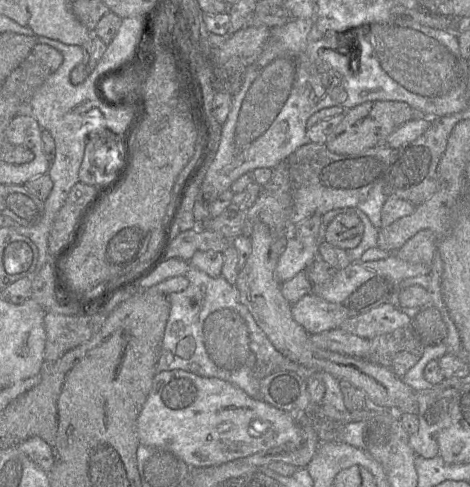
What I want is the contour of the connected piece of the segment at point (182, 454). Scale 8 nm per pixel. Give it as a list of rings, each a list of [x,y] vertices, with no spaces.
[[[180,369],[155,374],[136,420],[136,432],[140,443],[169,449],[191,468],[219,466],[270,449],[295,450],[303,442],[302,426],[290,413],[250,397],[230,382]]]

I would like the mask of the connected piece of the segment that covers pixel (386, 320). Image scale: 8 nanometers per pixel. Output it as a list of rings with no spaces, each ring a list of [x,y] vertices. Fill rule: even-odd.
[[[391,302],[384,303],[370,311],[349,317],[339,328],[355,336],[372,338],[411,325],[411,319]]]

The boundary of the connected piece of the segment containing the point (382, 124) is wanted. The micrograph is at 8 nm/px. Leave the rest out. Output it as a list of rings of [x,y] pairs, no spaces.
[[[375,100],[357,105],[343,114],[342,122],[328,136],[325,145],[336,154],[358,154],[377,143],[414,118],[413,108],[403,101]]]

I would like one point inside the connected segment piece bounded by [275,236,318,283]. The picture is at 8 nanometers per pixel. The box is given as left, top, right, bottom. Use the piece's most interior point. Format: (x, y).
(295, 257)

